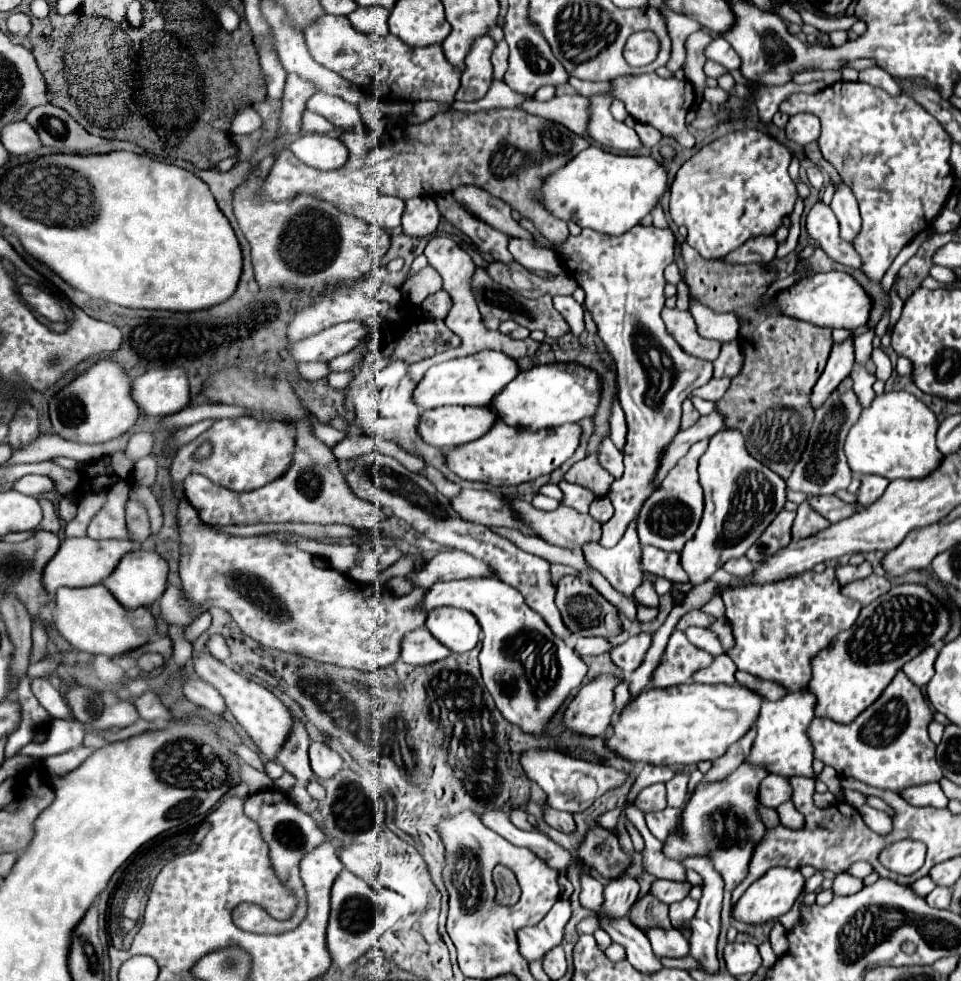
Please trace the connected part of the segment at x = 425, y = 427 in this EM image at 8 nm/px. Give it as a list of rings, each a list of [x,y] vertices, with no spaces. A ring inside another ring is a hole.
[[[442,406],[422,414],[418,432],[436,448],[462,446],[482,438],[498,416],[490,406]]]

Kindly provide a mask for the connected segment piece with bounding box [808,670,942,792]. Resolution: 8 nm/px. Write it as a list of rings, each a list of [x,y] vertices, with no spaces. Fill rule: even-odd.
[[[900,670],[884,694],[850,724],[838,724],[830,718],[816,718],[808,736],[814,742],[814,756],[832,766],[840,776],[852,776],[860,782],[902,792],[914,784],[940,782],[942,770],[936,764],[936,744],[928,738],[928,724],[934,720],[922,690]]]

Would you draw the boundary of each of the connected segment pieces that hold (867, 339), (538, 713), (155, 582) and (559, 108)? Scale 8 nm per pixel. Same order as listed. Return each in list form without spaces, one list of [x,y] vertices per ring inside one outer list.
[[[874,330],[866,332],[866,334],[860,334],[858,338],[854,338],[854,354],[856,354],[856,360],[860,364],[866,364],[866,360],[870,360],[870,352],[872,352],[872,338],[874,338]]]
[[[466,578],[438,582],[430,588],[426,608],[458,606],[470,610],[482,626],[480,666],[482,680],[502,716],[522,732],[542,738],[562,702],[586,676],[586,664],[558,638],[548,624],[522,598],[522,594],[498,578]]]
[[[132,550],[126,556],[122,556],[122,560],[114,568],[114,572],[110,576],[106,576],[106,580],[102,584],[114,594],[114,598],[122,606],[140,608],[140,606],[150,606],[154,600],[158,600],[162,596],[162,592],[166,590],[166,582],[168,582],[166,576],[168,576],[168,564],[164,558],[160,558],[156,552]]]
[[[562,94],[562,96],[554,96],[548,102],[536,102],[534,98],[530,98],[530,100],[524,100],[522,104],[518,104],[518,108],[522,108],[528,114],[542,116],[544,120],[558,122],[558,124],[570,128],[572,132],[576,132],[578,136],[586,136],[588,100],[584,96]]]

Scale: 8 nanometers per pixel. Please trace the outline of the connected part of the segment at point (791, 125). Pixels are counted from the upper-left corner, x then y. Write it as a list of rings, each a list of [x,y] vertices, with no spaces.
[[[794,114],[790,116],[790,120],[784,126],[786,130],[786,138],[800,144],[800,146],[808,146],[812,142],[818,140],[820,136],[820,120],[814,114]]]

